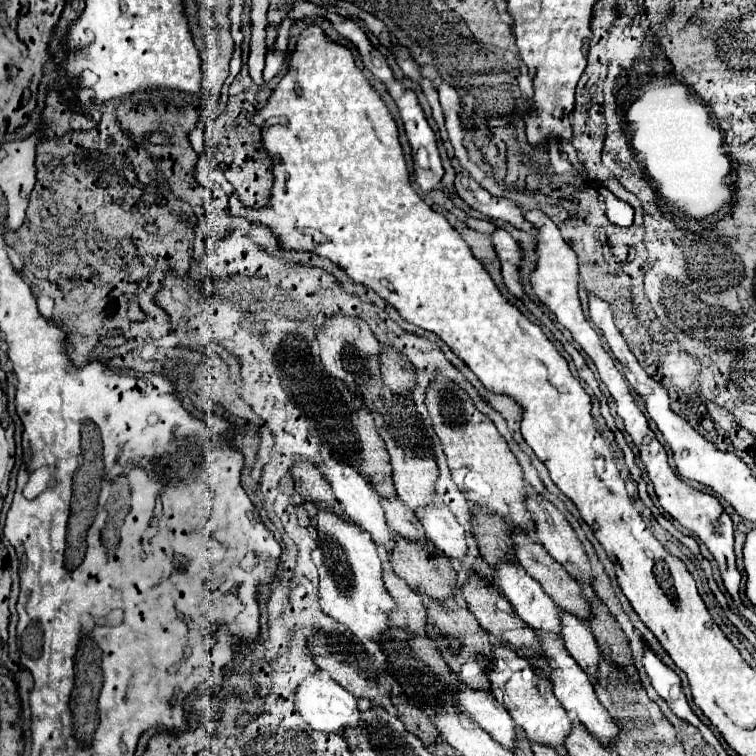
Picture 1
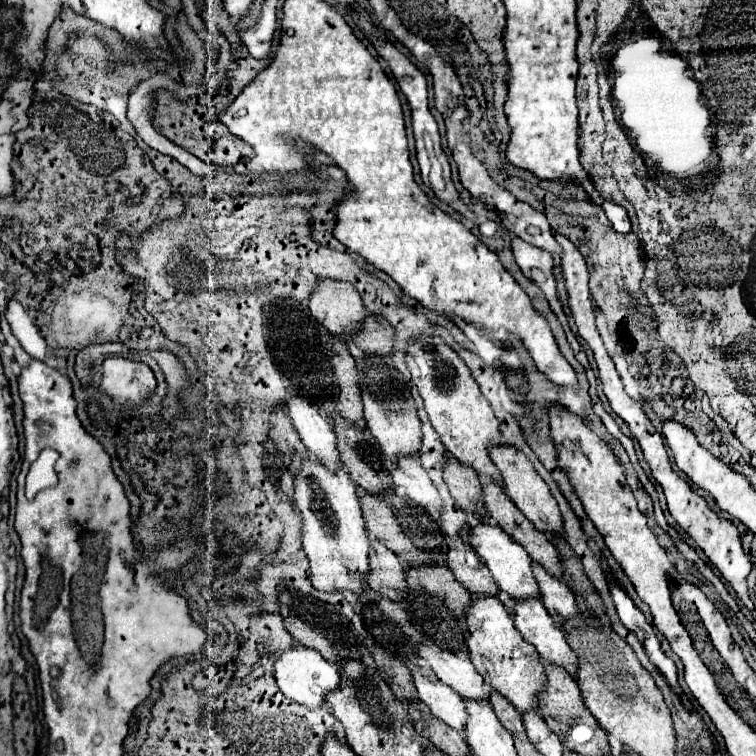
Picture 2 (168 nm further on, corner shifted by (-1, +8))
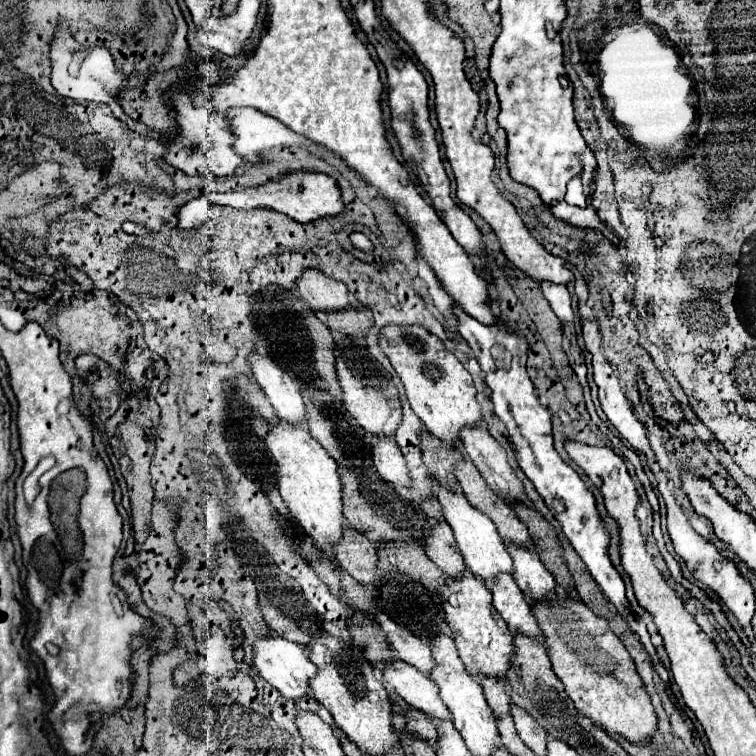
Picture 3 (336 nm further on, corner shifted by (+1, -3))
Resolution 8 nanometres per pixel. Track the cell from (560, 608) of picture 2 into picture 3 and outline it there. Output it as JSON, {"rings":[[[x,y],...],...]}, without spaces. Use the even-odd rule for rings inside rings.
{"rings":[[[508,543],[508,553],[514,561],[514,581],[520,585],[528,601],[542,601],[556,593],[556,581],[548,569],[540,563],[536,551],[516,547]]]}

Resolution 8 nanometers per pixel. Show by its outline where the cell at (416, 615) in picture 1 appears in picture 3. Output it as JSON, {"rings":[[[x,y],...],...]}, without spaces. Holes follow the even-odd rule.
{"rings":[[[352,527],[344,529],[344,539],[338,543],[334,553],[336,553],[336,559],[340,561],[342,569],[348,571],[358,583],[376,581],[376,569],[378,569],[376,545],[370,543],[356,529],[352,529]]]}

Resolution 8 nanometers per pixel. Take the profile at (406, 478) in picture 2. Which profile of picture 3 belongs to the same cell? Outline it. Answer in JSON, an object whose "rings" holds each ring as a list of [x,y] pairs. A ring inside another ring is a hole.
{"rings":[[[370,437],[370,441],[372,441],[372,461],[374,461],[374,467],[378,469],[380,477],[392,485],[412,487],[406,459],[404,459],[402,451],[398,449],[396,441],[392,441],[392,439],[378,441],[374,437]]]}

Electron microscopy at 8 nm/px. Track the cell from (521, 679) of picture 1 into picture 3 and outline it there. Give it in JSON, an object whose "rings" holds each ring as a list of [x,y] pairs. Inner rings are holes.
{"rings":[[[466,571],[458,579],[448,581],[448,585],[440,591],[444,597],[444,611],[448,619],[448,627],[454,633],[454,643],[460,653],[460,659],[466,665],[470,675],[486,675],[500,683],[508,683],[506,673],[512,667],[512,659],[516,655],[514,635],[510,633],[504,619],[498,615],[490,589],[476,581],[472,571]]]}

